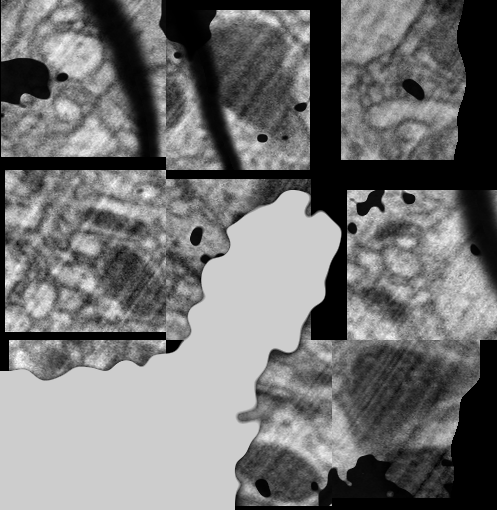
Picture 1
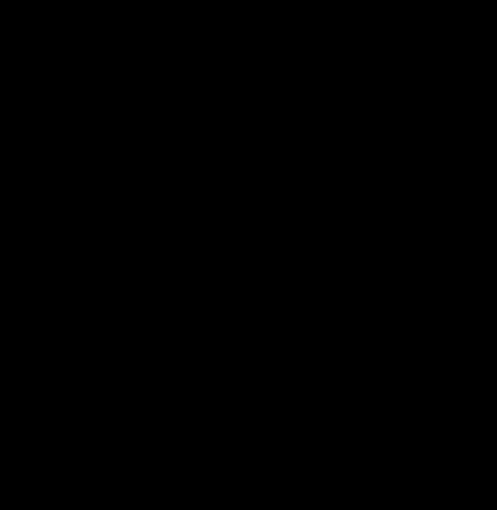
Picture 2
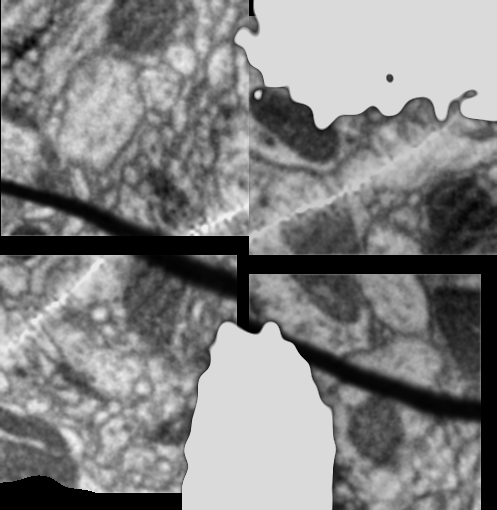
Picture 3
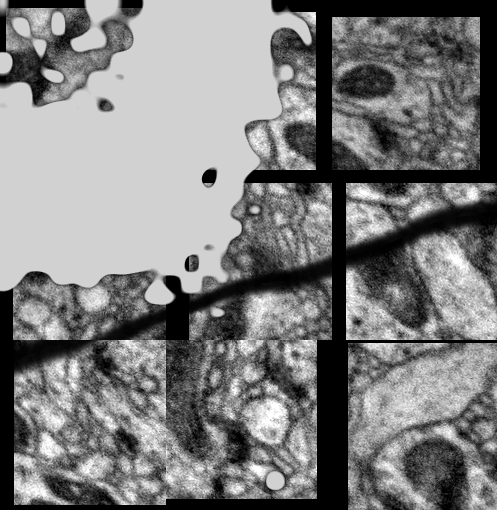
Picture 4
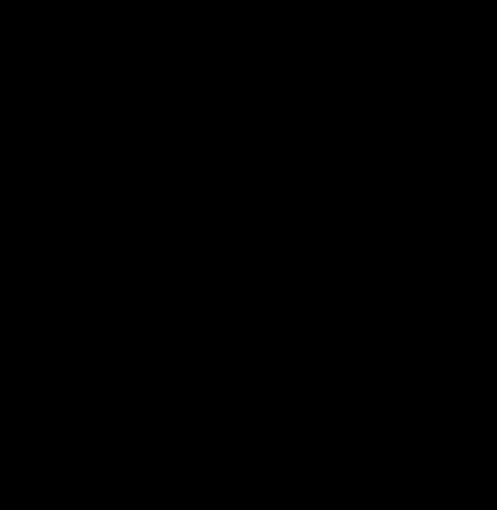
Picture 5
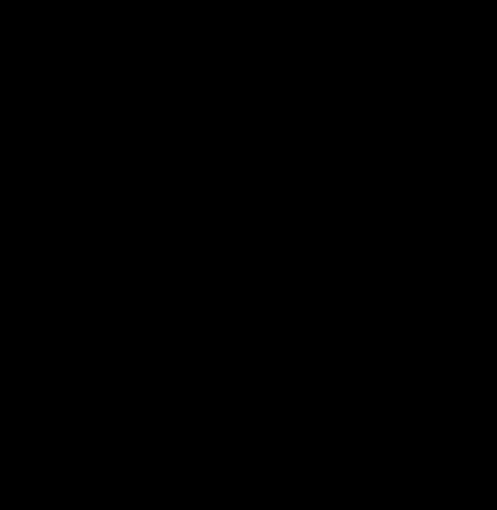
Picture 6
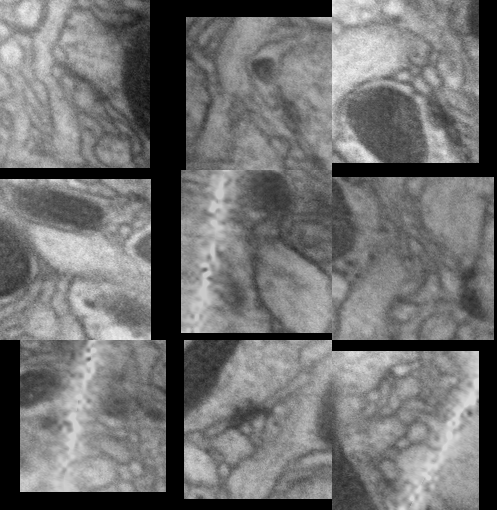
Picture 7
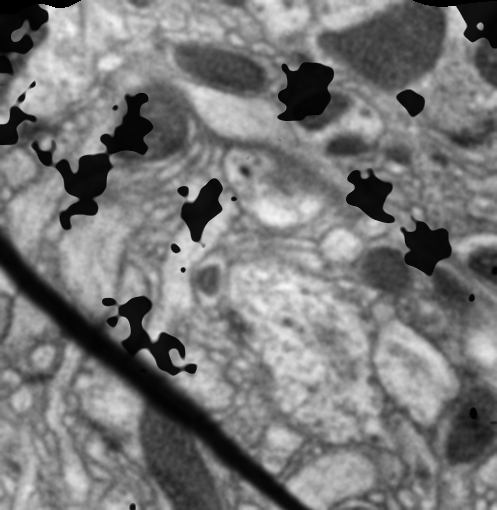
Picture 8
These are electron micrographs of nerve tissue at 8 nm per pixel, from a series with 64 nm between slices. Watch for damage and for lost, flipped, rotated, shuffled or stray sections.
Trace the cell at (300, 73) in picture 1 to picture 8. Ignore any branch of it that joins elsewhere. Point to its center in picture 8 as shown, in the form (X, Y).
(412, 373)

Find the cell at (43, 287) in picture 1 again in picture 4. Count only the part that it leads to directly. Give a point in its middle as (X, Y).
(456, 188)

